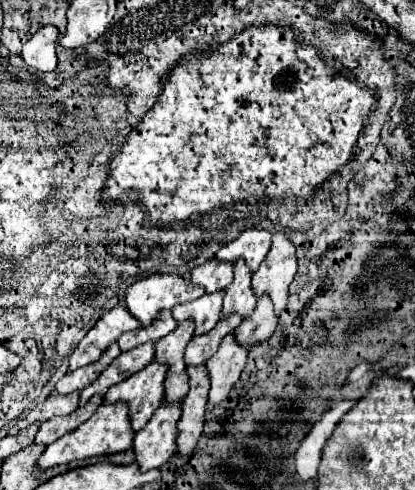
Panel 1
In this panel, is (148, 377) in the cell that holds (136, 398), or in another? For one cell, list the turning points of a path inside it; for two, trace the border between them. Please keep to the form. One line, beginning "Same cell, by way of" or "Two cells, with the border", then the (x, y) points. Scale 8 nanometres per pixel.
Same cell, by way of (148, 385)

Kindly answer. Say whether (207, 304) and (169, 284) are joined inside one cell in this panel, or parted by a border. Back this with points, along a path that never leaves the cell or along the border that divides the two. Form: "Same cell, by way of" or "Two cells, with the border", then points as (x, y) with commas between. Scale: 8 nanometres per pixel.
Two cells, with the border (172, 310), (175, 306), (179, 306), (179, 304), (192, 302), (194, 299), (199, 299), (200, 297), (202, 297), (202, 295), (205, 295), (205, 293)

